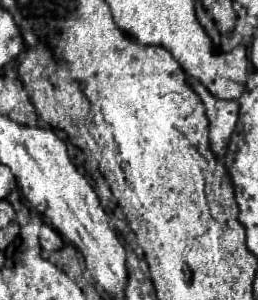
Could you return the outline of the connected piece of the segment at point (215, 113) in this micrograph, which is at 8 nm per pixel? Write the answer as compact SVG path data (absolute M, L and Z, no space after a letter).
M192 80L190 84L194 86L194 92L202 98L202 104L206 108L206 118L210 120L210 126L212 126L212 132L210 132L212 148L218 156L222 156L226 138L232 132L232 126L238 118L238 100L222 100L210 94L208 90L204 90L202 84L196 80Z

